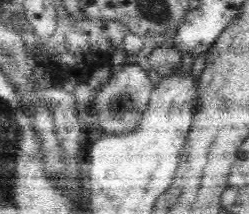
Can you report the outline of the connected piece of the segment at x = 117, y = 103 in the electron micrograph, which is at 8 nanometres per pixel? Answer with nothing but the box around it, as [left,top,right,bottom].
[91,65,153,135]

